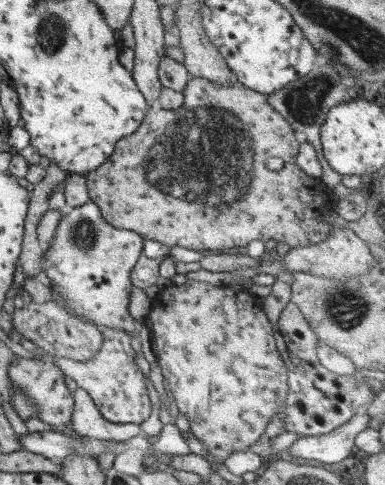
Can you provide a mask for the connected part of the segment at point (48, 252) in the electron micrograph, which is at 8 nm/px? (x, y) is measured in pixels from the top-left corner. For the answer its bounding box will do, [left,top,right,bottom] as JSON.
[40,200,143,336]

